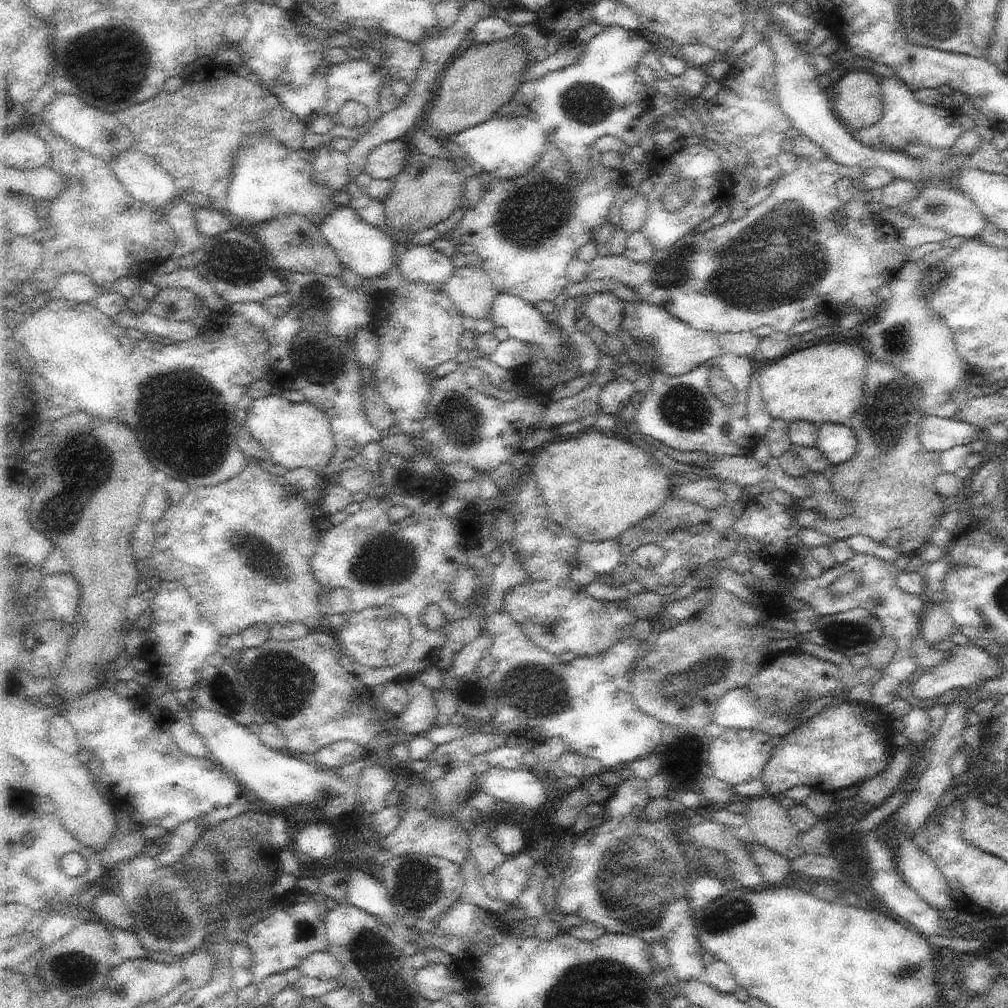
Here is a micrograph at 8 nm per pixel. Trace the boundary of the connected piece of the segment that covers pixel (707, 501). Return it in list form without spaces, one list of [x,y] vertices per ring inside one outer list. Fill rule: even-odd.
[[[700,477],[692,478],[692,482],[688,482],[682,486],[675,486],[671,490],[674,497],[684,498],[704,506],[704,508],[718,508],[726,504],[726,492],[724,486],[720,482],[716,482],[714,478]]]

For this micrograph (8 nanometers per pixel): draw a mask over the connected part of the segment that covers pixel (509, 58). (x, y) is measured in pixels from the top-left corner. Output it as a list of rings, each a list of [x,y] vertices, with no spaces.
[[[518,34],[506,40],[475,43],[466,48],[441,74],[440,86],[425,115],[428,128],[440,130],[442,141],[487,122],[497,115],[500,108],[513,100],[516,90],[524,83],[524,72],[530,62],[526,40]]]

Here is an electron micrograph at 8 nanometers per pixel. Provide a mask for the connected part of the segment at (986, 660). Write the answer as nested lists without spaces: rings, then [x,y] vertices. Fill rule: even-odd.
[[[971,643],[954,646],[949,652],[950,658],[948,658],[944,664],[927,670],[923,676],[914,681],[914,694],[918,696],[918,699],[938,698],[938,696],[943,696],[945,692],[954,690],[954,688],[978,690],[980,686],[984,686],[986,680],[996,678],[996,676],[1004,670],[1000,658],[988,654],[986,650]]]

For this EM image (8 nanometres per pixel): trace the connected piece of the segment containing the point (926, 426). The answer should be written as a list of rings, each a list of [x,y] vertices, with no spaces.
[[[926,415],[920,424],[918,440],[928,452],[945,452],[959,445],[969,445],[978,440],[980,428],[963,421],[959,416],[943,418]]]

